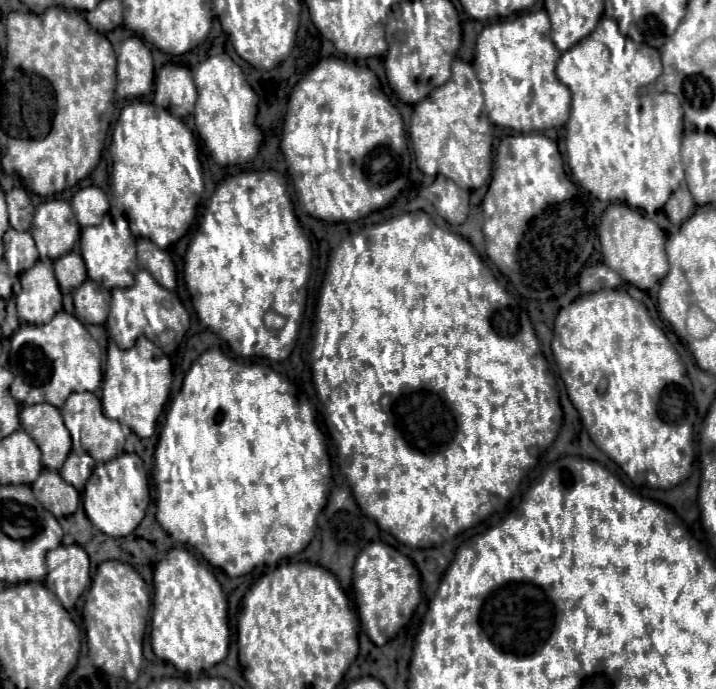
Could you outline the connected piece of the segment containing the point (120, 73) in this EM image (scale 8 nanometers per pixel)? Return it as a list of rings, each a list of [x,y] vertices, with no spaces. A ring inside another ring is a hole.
[[[139,36],[127,38],[117,56],[117,98],[143,98],[153,90],[153,56]]]

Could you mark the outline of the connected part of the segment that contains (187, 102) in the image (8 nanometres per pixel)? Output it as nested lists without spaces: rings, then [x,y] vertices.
[[[167,64],[157,74],[153,104],[169,110],[177,118],[185,118],[193,112],[197,100],[197,88],[193,74],[187,66]]]

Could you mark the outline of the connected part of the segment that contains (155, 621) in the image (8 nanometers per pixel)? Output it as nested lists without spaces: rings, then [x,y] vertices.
[[[173,548],[157,564],[153,574],[155,598],[151,618],[151,646],[157,658],[171,662],[181,672],[201,672],[225,660],[229,652],[229,626],[227,626],[227,598],[212,569],[185,548]]]

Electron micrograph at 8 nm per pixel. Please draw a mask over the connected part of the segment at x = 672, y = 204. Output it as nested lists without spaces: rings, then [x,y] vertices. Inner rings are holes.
[[[681,184],[681,186],[671,194],[669,202],[665,204],[665,214],[667,214],[667,218],[669,218],[675,226],[679,226],[685,218],[691,216],[691,212],[693,212],[693,196],[691,196],[691,192],[687,190],[687,186]]]

